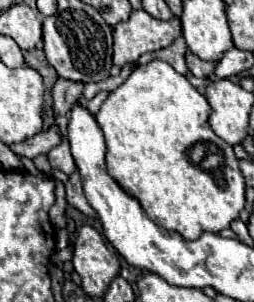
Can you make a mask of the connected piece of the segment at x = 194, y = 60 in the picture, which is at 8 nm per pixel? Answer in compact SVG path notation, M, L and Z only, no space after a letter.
M187 52L187 66L189 66L189 70L193 72L193 76L197 76L197 78L207 78L207 76L213 76L217 62L205 62L205 60L197 58L195 54Z

